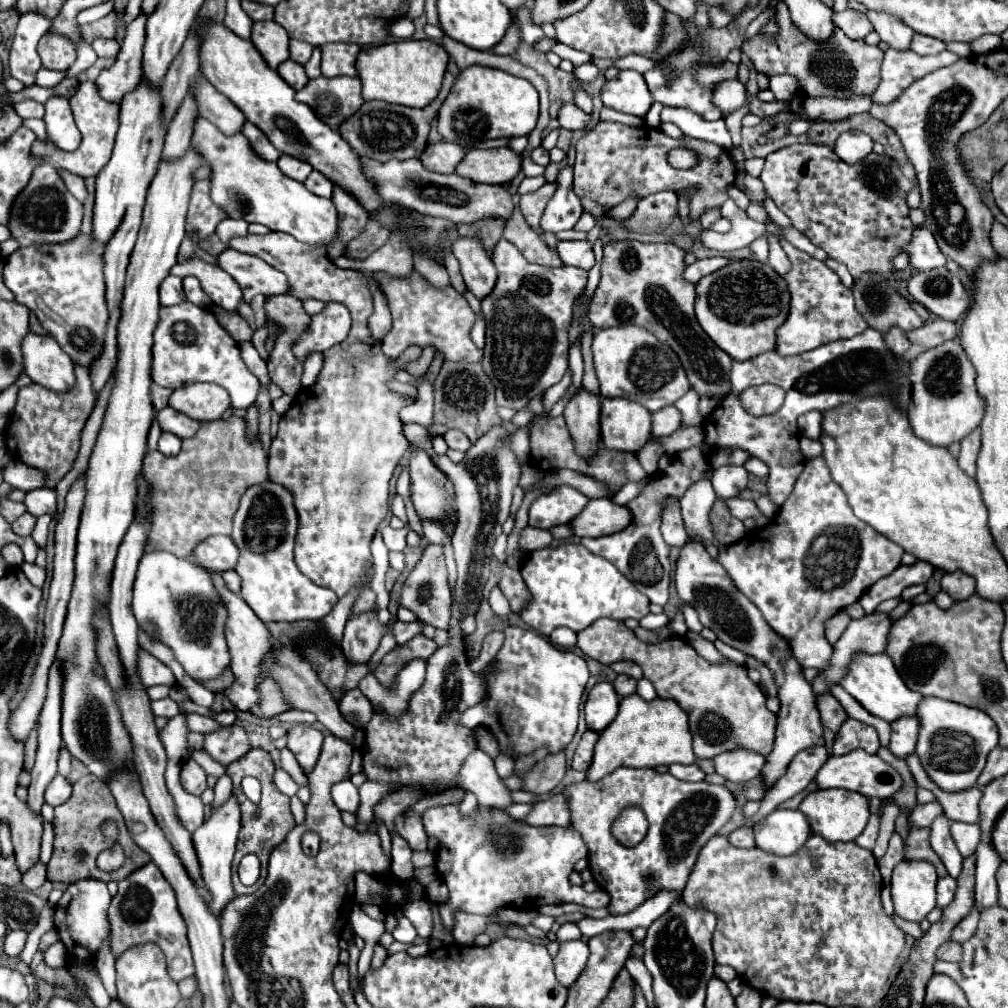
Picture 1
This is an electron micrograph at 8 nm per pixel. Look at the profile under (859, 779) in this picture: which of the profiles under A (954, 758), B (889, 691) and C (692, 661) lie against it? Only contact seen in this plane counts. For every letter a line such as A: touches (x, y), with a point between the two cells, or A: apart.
A: apart
B: apart
C: apart

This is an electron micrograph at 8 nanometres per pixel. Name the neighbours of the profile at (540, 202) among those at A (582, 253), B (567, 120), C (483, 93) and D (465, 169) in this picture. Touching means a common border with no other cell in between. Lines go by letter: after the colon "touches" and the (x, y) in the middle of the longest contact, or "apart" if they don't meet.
A: apart
B: apart
C: apart
D: apart

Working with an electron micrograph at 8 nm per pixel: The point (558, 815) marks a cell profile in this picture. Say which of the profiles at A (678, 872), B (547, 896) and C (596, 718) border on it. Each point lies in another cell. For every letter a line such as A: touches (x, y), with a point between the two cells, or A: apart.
A: touches (568, 804)
B: touches (544, 825)
C: apart

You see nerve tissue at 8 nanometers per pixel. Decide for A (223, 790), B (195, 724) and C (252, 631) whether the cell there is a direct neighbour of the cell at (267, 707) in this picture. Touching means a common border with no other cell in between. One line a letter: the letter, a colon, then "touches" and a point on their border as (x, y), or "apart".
A: apart
B: apart
C: touches (258, 695)

